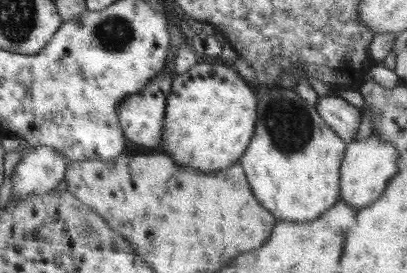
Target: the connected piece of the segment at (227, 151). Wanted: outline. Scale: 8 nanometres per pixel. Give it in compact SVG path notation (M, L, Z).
M199 61L184 74L173 77L172 93L168 96L167 119L164 124L162 151L169 154L171 161L188 165L200 171L218 171L238 163L251 142L256 125L256 95L254 91L228 67L210 65Z

